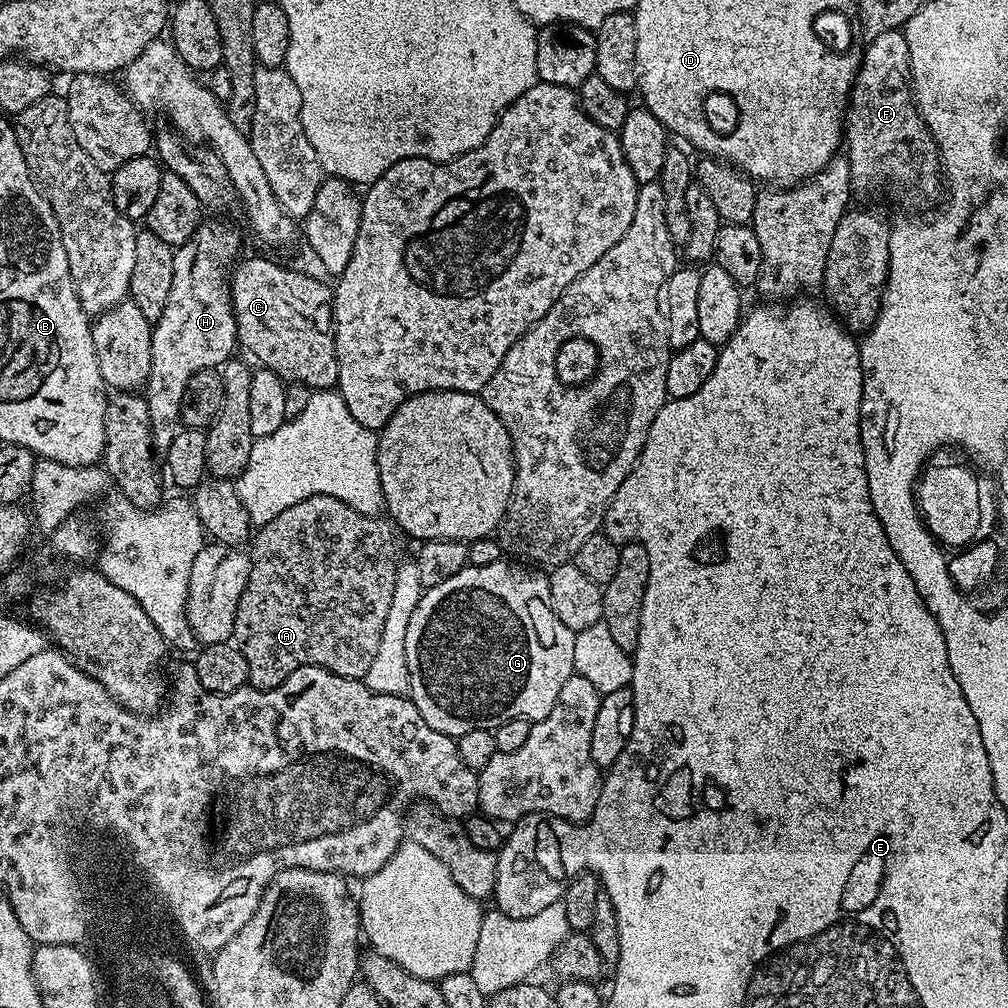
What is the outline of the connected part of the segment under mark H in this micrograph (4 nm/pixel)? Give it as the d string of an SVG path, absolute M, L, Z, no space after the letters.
M214 218L218 220L208 220L205 219L203 223L201 223L200 227L196 229L196 232L194 235L190 237L186 241L185 244L179 245L174 251L174 282L170 282L170 294L166 298L166 310L162 310L162 318L158 318L157 320L154 321L154 327L152 329L152 345L150 346L150 374L148 375L148 382L146 385L146 399L148 401L148 409L150 410L150 422L152 423L152 442L153 445L157 449L163 450L166 449L170 446L170 442L174 442L174 434L176 432L179 432L182 425L180 423L180 411L182 410L182 394L186 394L186 386L190 382L190 378L192 375L195 374L195 372L201 372L202 370L206 370L207 368L216 368L217 366L223 365L224 361L229 359L233 355L232 351L237 351L238 348L238 341L236 339L236 323L234 322L234 314L232 313L232 286L230 283L230 273L233 271L234 265L237 263L238 257L241 255L240 252L240 236L238 233L235 232L234 229L231 228L230 225L228 224L223 224L222 221L223 219L220 218Z

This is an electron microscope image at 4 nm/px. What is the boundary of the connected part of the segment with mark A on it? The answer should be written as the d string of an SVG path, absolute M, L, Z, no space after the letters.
M311 496L294 506L290 510L282 510L278 518L266 522L255 533L256 549L251 549L250 559L252 569L250 578L246 578L246 590L242 590L242 598L238 598L238 614L234 614L234 630L232 640L234 647L240 651L242 658L246 658L248 667L248 684L258 689L277 688L294 670L302 666L318 666L330 670L339 676L348 676L352 680L363 678L366 670L370 670L370 662L378 654L378 645L382 642L382 626L386 626L386 614L390 612L392 595L394 594L394 582L396 581L396 536L393 525L387 519L379 515L367 516L342 502L338 498L329 496Z

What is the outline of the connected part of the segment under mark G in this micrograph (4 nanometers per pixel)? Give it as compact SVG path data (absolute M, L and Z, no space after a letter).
M500 559L492 565L466 567L454 578L446 578L446 582L438 582L433 588L425 588L414 614L410 614L410 626L406 626L406 670L410 674L407 695L418 706L426 726L438 730L442 734L458 738L470 730L491 728L495 730L502 722L510 722L514 718L537 721L546 718L550 710L554 710L554 702L558 702L558 694L566 683L566 678L574 675L574 638L576 633L562 626L562 618L554 614L552 609L552 585L549 577L532 568L523 568L523 563L507 564L507 559Z

